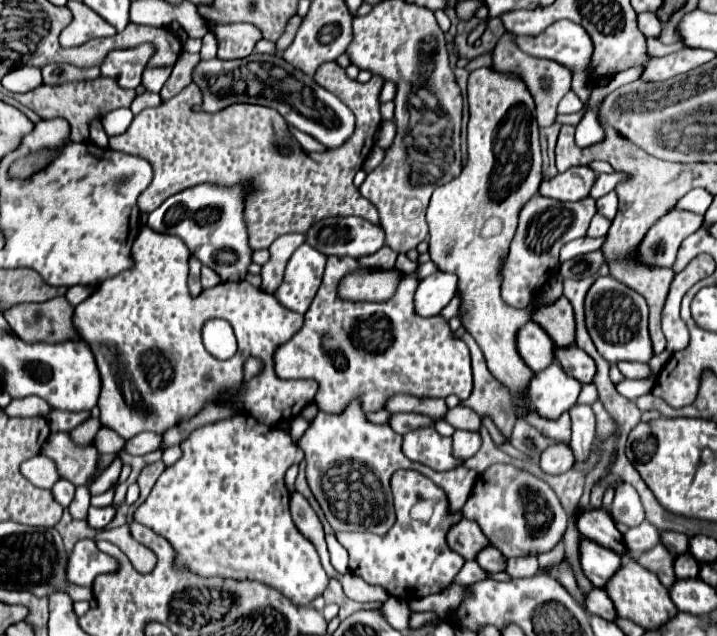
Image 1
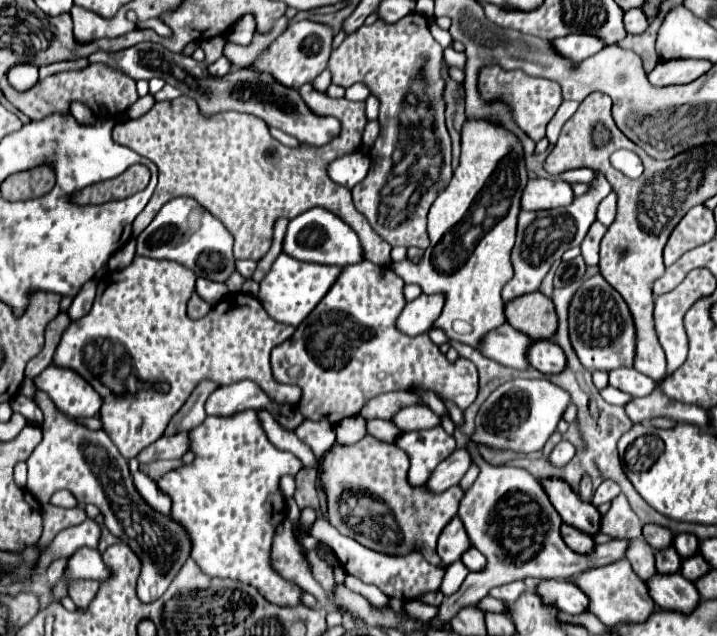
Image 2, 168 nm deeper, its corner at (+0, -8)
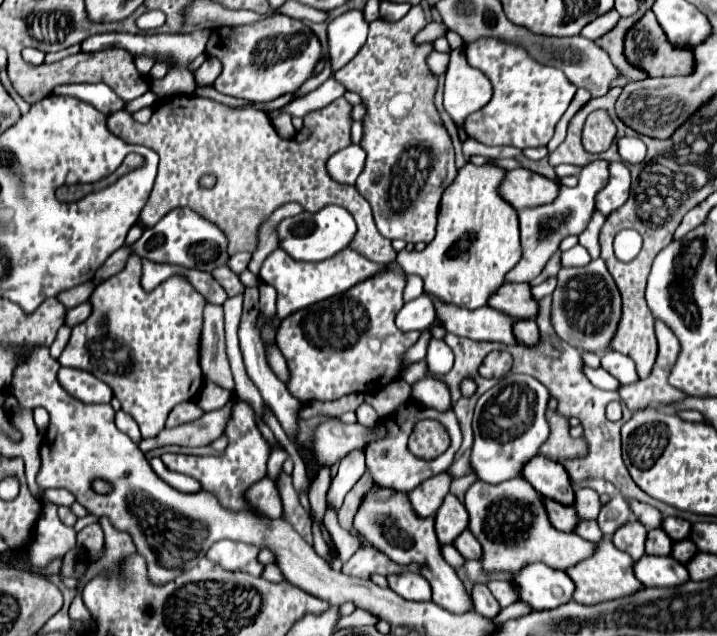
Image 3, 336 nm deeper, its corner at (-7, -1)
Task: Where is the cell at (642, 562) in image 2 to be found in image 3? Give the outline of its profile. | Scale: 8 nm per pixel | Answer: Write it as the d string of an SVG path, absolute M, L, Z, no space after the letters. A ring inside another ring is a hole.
M632 518L628 524L616 530L612 542L618 550L624 550L634 560L640 560L642 556L646 556L646 538L648 538L648 530L636 518Z

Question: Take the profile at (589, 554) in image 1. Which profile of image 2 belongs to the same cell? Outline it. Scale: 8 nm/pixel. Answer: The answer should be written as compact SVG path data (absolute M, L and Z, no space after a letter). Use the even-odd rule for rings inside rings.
M565 523L561 525L561 537L567 543L567 547L573 549L573 551L577 551L577 553L585 553L587 555L595 547L593 539L587 533L581 533L579 529L573 529L571 525L565 525Z

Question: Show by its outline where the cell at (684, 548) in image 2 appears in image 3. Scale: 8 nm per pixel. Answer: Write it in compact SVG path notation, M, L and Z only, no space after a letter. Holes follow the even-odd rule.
M664 518L664 532L674 540L674 542L680 542L684 538L690 538L690 528L692 524L682 520L682 518Z

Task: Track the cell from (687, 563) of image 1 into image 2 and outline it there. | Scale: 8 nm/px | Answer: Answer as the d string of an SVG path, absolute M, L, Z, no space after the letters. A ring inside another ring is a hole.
M673 547L661 549L661 553L657 553L657 573L677 573L679 567L681 567L681 557Z

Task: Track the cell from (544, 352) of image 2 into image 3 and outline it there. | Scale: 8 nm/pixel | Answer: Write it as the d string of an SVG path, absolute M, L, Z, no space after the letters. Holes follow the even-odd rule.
M516 322L516 340L524 346L538 346L540 344L540 330L538 324L532 322Z

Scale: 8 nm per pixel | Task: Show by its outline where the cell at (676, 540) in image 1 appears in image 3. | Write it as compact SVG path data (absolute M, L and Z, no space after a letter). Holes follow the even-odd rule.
M632 500L630 506L632 506L634 516L636 516L648 530L662 528L662 520L664 520L664 516L660 514L660 510L656 510L656 508L652 508L652 506L644 506L642 502L636 502L636 500Z

